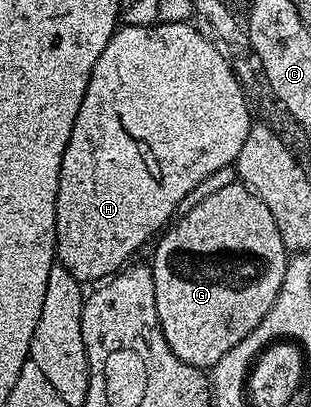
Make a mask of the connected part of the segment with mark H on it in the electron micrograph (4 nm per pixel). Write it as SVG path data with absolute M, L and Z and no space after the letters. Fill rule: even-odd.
M158 22L153 26L122 26L115 29L104 52L100 52L100 60L96 60L96 68L92 68L92 76L88 80L88 88L84 92L84 100L76 116L76 124L72 124L72 136L68 140L68 148L64 148L56 196L57 261L64 268L68 268L68 272L72 272L72 276L76 276L83 284L89 284L89 282L98 284L117 274L133 259L130 257L150 237L153 239L159 232L167 229L168 223L178 214L180 200L184 200L184 196L188 196L188 192L192 192L192 188L196 188L196 184L200 184L204 176L212 176L212 172L217 172L219 168L231 165L235 161L252 123L250 110L252 111L251 103L247 99L245 90L238 83L238 78L234 75L231 59L229 57L226 59L194 27L194 24Z

